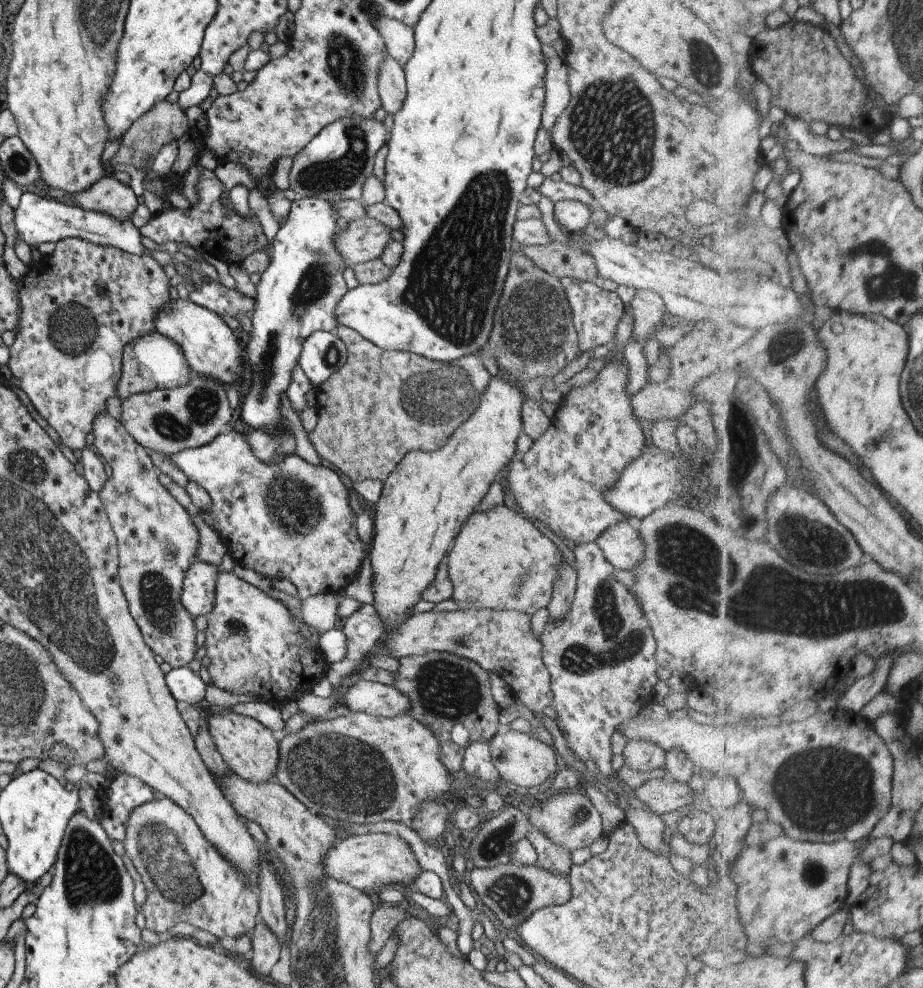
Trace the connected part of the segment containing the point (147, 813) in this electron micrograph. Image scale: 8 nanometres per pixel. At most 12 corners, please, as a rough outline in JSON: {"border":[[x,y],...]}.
{"border":[[159,796],[122,844],[144,928],[215,938],[257,921],[257,888]]}

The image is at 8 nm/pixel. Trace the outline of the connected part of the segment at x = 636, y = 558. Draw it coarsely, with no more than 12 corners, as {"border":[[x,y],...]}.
{"border":[[626,522],[595,540],[607,562],[632,570],[644,542]]}

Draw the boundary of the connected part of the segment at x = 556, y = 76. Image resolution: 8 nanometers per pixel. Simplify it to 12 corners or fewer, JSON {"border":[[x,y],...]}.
{"border":[[547,60],[540,127],[550,132],[569,100],[566,64]]}

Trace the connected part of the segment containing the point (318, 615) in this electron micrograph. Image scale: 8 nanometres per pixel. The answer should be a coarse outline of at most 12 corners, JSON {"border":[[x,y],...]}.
{"border":[[333,593],[300,599],[302,623],[320,634],[339,624]]}

